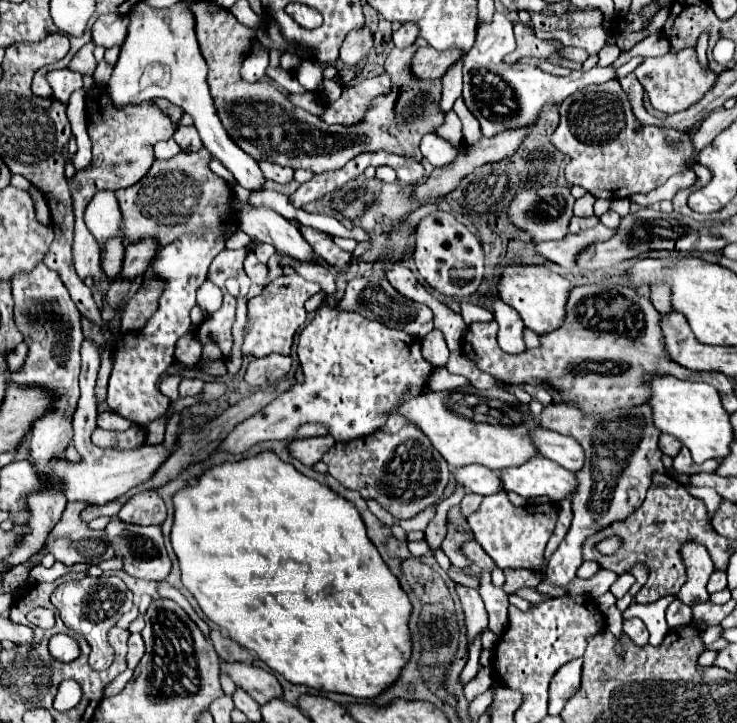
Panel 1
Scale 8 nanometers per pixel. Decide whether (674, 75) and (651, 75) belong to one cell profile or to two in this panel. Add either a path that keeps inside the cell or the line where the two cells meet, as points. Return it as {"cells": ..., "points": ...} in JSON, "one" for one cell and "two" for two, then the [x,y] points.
{"cells":"one","points":[[664,65]]}

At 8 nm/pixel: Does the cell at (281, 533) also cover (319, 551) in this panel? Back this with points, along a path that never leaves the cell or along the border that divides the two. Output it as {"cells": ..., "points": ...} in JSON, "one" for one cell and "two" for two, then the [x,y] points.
{"cells":"one","points":[[316,551]]}

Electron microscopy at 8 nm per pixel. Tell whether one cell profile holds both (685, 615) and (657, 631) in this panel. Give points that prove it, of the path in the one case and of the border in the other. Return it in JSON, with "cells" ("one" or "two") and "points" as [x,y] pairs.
{"cells":"two","points":[[671,629],[669,627],[669,624],[667,623],[666,610],[667,607],[669,607],[669,605],[673,603],[675,599],[678,598]]}

